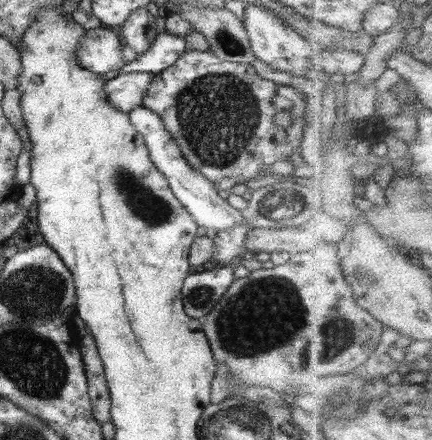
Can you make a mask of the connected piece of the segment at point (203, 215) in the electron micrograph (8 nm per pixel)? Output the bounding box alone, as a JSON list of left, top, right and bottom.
[128,106,248,232]

